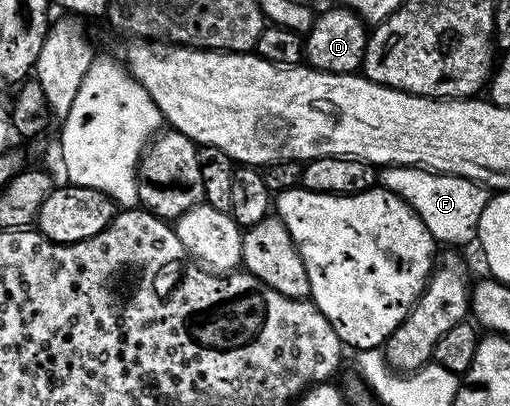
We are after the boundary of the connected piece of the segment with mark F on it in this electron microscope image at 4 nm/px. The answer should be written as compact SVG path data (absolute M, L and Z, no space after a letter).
M390 165L382 168L379 173L380 188L390 189L396 197L402 199L412 207L423 219L427 231L433 236L434 242L445 244L445 247L461 247L468 241L472 242L477 235L479 215L483 215L483 207L487 207L491 196L490 190L475 181L468 181L465 177L453 177L449 173L432 173L427 175L427 169L418 169L412 165Z

